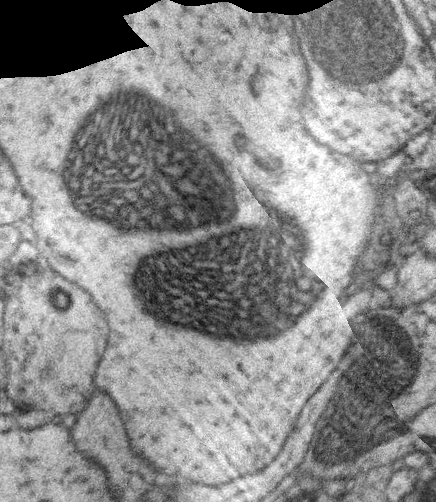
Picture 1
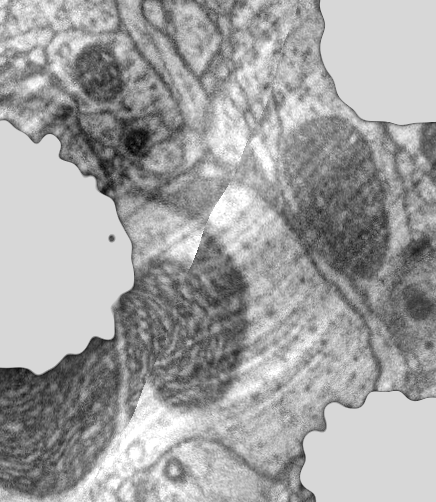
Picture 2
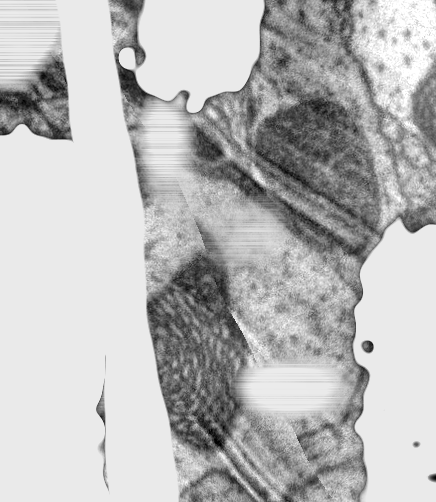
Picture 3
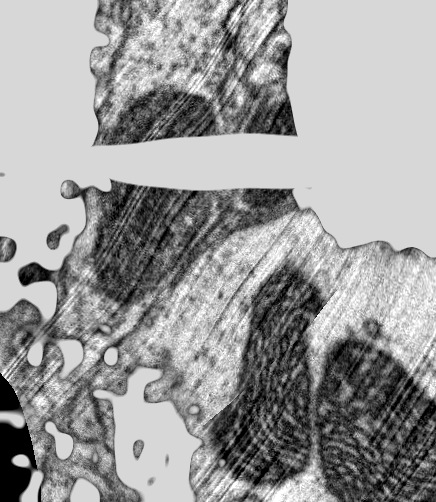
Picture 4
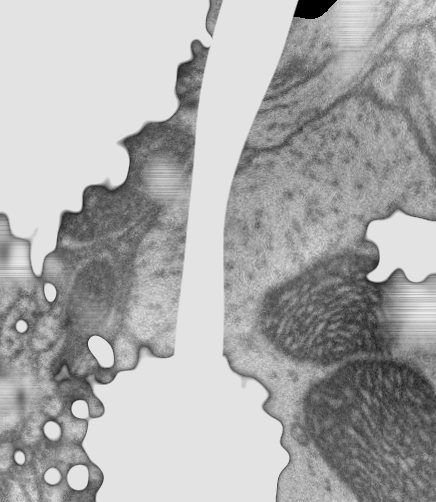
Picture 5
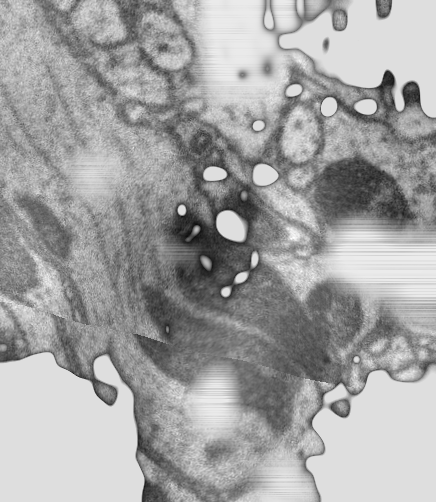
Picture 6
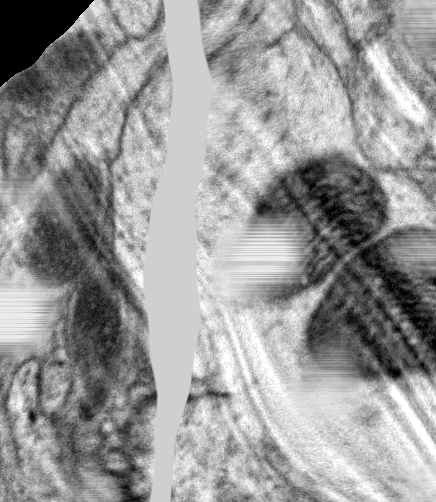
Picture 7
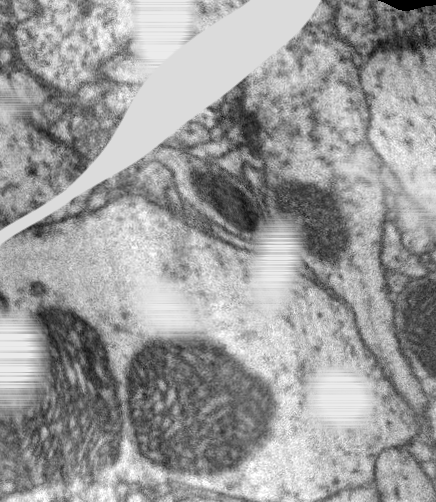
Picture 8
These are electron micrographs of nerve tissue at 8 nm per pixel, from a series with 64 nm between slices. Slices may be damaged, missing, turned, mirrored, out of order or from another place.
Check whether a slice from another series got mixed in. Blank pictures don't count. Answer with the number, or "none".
6

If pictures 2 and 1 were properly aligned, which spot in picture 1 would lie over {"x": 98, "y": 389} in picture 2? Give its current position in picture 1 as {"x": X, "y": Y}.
{"x": 161, "y": 207}

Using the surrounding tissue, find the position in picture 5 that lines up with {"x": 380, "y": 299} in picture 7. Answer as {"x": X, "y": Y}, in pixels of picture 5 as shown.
{"x": 359, "y": 425}

